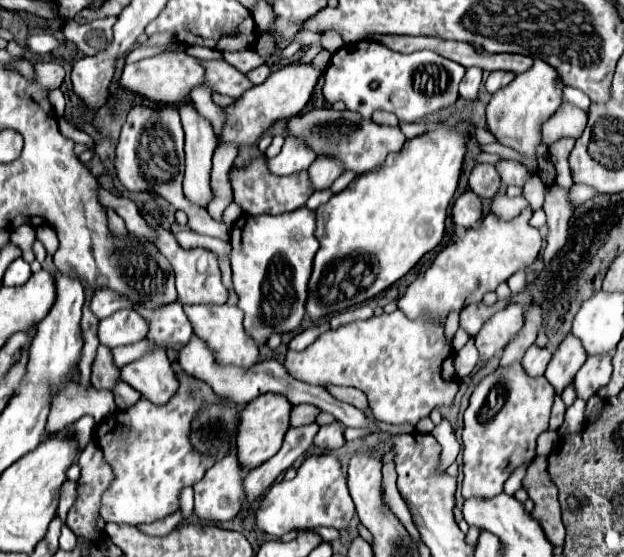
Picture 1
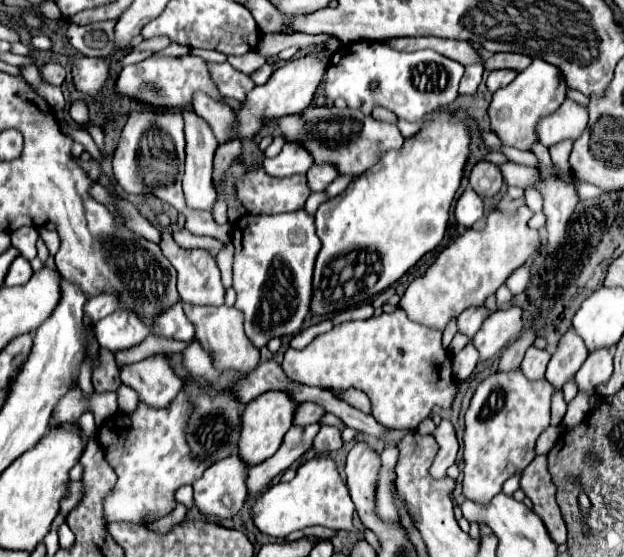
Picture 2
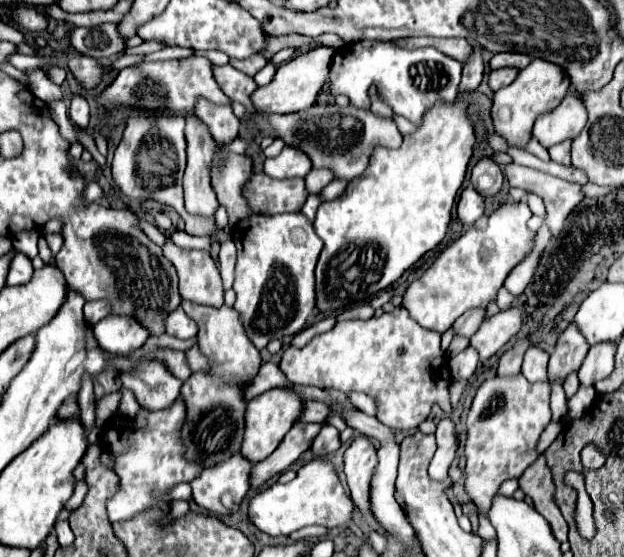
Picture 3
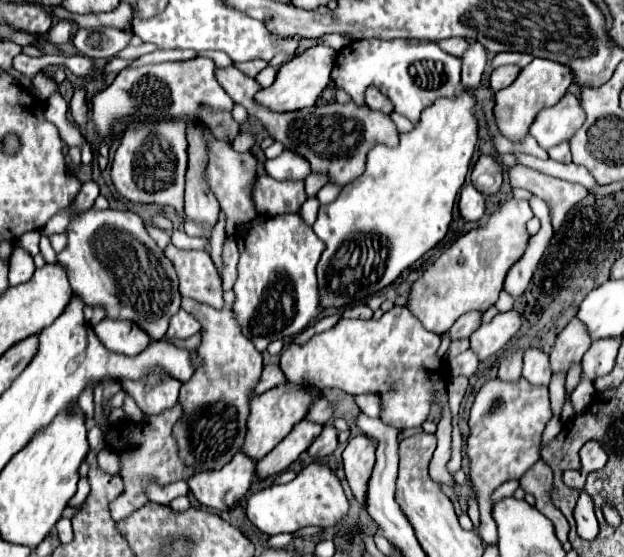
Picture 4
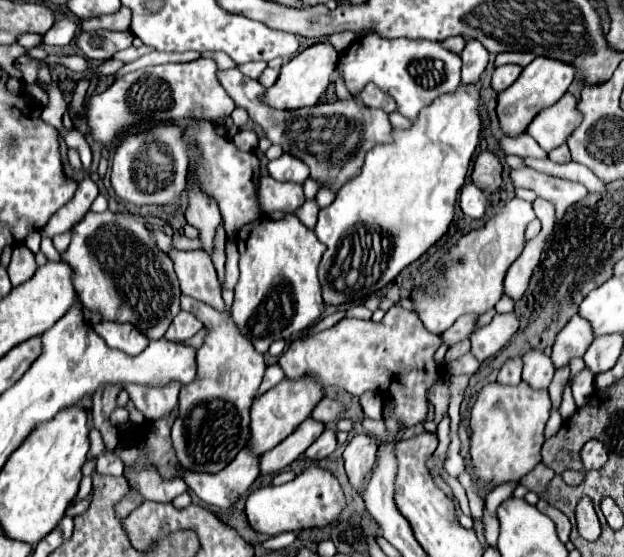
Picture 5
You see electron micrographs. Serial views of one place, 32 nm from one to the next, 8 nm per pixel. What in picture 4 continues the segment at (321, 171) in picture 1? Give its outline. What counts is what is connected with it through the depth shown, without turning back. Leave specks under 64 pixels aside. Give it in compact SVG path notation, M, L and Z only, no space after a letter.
M310 172L308 176L306 176L306 194L308 196L316 196L316 192L328 182L330 178L328 178L328 174L322 174L322 172Z

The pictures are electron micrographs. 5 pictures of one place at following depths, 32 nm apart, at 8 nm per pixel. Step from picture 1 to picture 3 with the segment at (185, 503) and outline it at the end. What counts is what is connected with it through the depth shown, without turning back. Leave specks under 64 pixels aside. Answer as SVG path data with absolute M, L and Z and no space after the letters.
M178 484L178 486L170 492L170 498L190 502L190 500L192 500L192 488L190 488L190 484Z

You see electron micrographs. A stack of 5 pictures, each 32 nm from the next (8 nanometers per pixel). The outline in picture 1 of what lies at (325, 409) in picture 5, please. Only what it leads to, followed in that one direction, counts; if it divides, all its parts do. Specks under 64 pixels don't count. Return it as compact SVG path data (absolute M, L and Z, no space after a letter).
M298 404L292 408L290 412L290 426L304 426L304 424L312 424L318 416L318 408L310 406L310 404Z

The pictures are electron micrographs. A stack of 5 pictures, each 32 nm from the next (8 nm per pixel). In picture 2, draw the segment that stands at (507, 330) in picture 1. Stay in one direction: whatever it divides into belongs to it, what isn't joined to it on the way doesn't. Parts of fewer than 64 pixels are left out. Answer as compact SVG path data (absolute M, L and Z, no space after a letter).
M510 306L506 310L496 310L472 338L472 344L480 352L480 360L496 356L512 338L520 334L524 326L522 308Z

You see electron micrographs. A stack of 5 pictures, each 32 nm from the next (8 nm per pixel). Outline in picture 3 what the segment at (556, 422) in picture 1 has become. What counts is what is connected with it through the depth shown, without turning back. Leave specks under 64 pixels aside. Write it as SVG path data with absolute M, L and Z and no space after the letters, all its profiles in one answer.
M552 384L552 420L560 422L566 414L566 396L562 384Z

